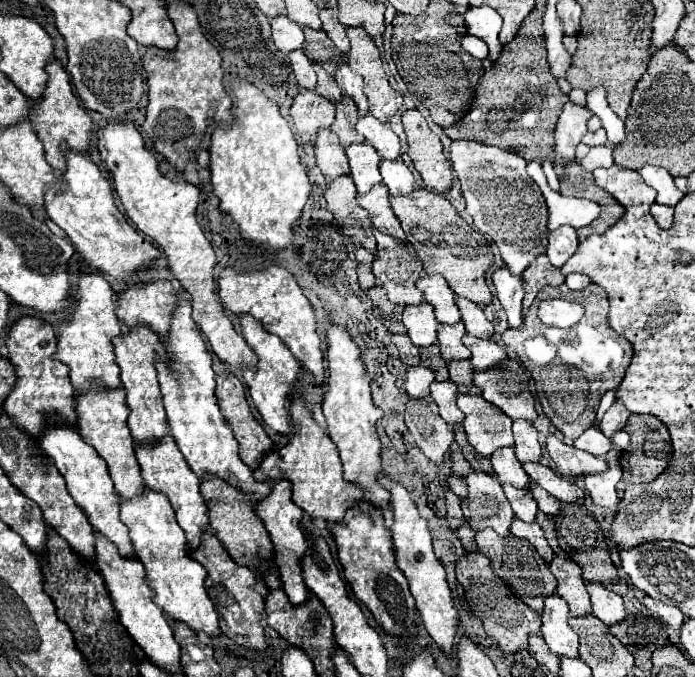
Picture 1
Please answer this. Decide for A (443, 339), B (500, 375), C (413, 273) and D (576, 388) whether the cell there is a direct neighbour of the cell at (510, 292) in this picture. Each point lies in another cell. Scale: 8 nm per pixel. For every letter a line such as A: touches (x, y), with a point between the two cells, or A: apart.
A: apart
B: apart
C: apart
D: touches (520, 325)

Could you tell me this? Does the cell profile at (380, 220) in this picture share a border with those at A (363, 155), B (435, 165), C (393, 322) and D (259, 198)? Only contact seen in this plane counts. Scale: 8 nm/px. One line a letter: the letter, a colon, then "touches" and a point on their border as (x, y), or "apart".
A: touches (370, 189)
B: apart
C: apart
D: apart

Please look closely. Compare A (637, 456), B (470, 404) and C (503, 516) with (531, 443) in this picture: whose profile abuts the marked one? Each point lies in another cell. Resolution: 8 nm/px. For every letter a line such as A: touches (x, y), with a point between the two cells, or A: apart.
A: apart
B: touches (512, 433)
C: apart

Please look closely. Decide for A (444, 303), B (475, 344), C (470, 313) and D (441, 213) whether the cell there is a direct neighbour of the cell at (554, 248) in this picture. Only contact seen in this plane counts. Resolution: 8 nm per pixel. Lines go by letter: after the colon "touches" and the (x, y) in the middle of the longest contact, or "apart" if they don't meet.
A: apart
B: apart
C: apart
D: apart

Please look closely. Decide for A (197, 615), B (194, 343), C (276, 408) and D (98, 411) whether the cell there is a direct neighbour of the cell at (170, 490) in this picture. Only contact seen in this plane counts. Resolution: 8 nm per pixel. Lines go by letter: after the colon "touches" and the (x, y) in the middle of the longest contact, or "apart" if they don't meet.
A: touches (174, 514)
B: touches (184, 457)
C: apart
D: touches (139, 465)

